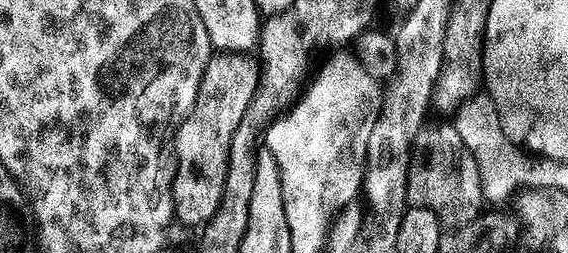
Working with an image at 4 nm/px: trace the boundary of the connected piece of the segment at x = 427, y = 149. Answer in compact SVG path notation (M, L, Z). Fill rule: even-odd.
M429 121L417 131L417 135L413 138L413 145L409 149L409 168L405 177L405 202L409 207L431 209L431 213L435 213L445 225L460 225L481 214L486 200L483 189L480 187L479 168L452 122L432 123Z

